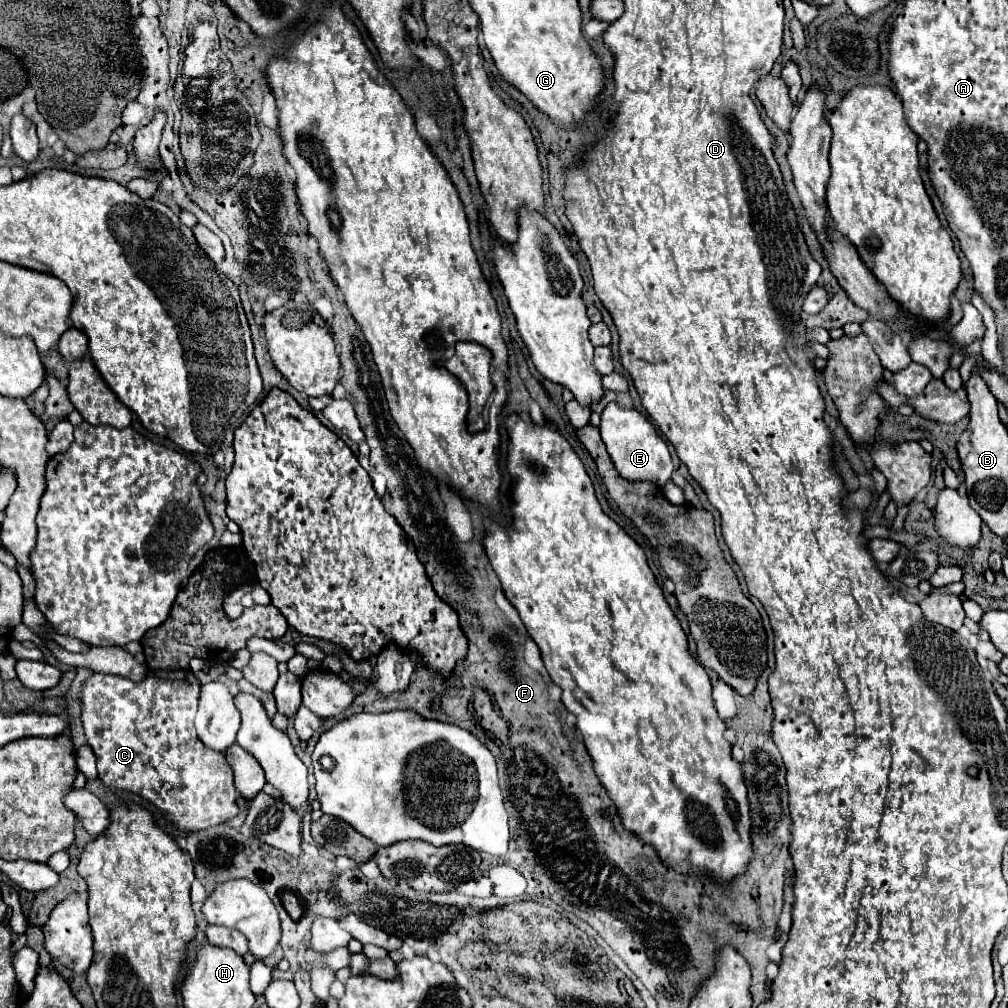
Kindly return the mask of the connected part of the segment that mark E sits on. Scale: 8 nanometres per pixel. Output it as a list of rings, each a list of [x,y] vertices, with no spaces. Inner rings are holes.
[[[609,403],[601,413],[601,437],[607,445],[607,453],[627,481],[647,481],[663,487],[673,473],[673,462],[665,441],[655,433],[655,427],[633,409],[619,409],[615,403]]]

